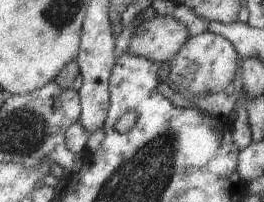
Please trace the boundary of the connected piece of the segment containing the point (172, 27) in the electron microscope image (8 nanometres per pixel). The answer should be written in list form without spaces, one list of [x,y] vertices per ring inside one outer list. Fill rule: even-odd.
[[[156,16],[142,21],[134,29],[128,50],[131,56],[154,62],[172,62],[190,38],[186,26],[176,18]]]

